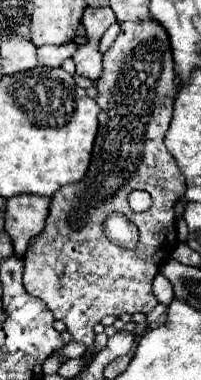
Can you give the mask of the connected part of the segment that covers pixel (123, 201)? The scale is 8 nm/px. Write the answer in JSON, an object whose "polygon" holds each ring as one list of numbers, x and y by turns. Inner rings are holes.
{"polygon":[[155,20,123,22,119,36,103,54,103,76,95,82,95,86,99,92,95,102,99,104,101,112,89,170,85,172,85,178,81,182,75,182,75,186,65,186,65,190,53,194,45,228,41,234,31,238,27,246,23,272,25,290,31,296,41,298,53,312,55,320,65,322,75,342,87,346,85,358,89,358,93,352,93,326,99,324,103,316,111,314,117,318,123,314,133,316,135,312,147,314,157,306,151,284,163,262,171,258,171,250,177,244,175,204,185,194,185,176,163,144,165,132,173,118,173,104,179,94,165,28,161,24,157,26],[133,190,153,190,153,206,141,214,135,214,127,202,127,196],[111,212,121,212,137,226,139,242,135,250,115,246,103,234,103,222]]}

